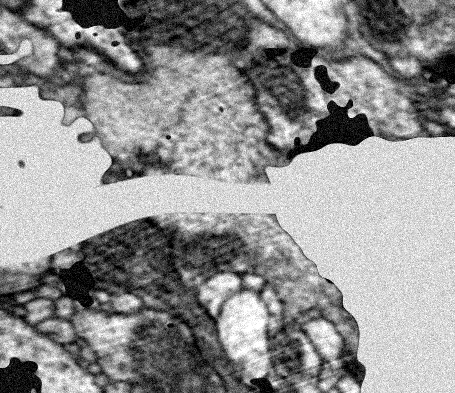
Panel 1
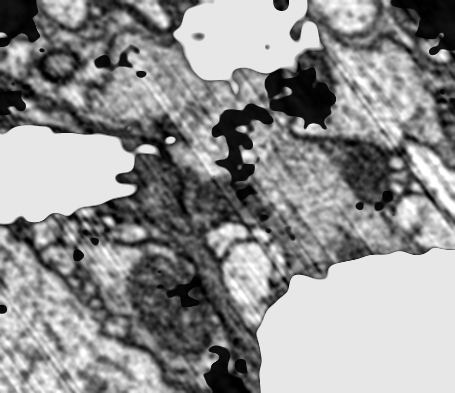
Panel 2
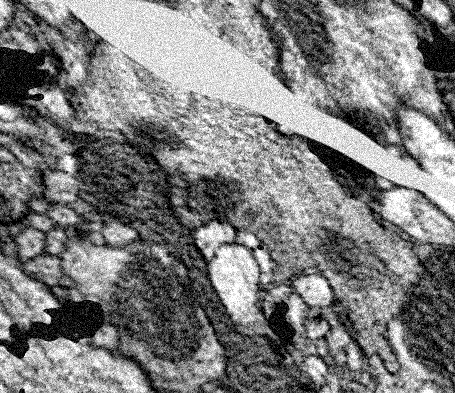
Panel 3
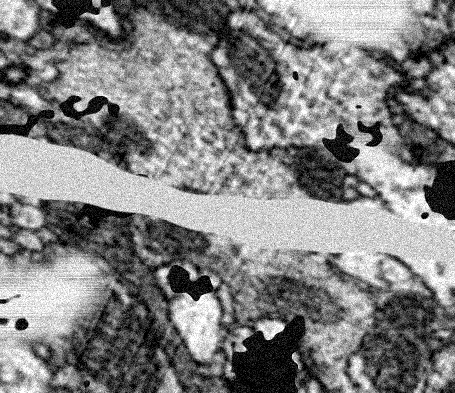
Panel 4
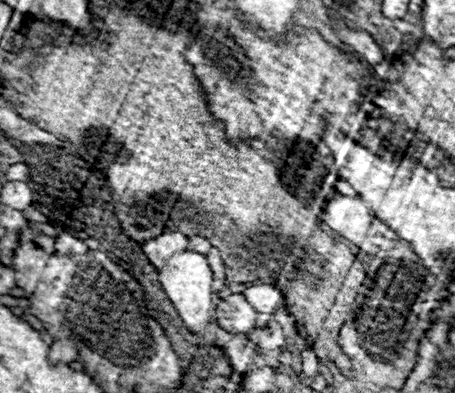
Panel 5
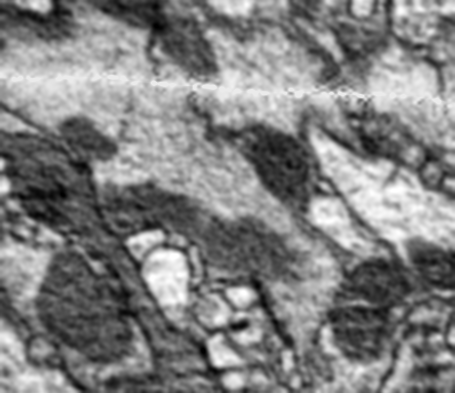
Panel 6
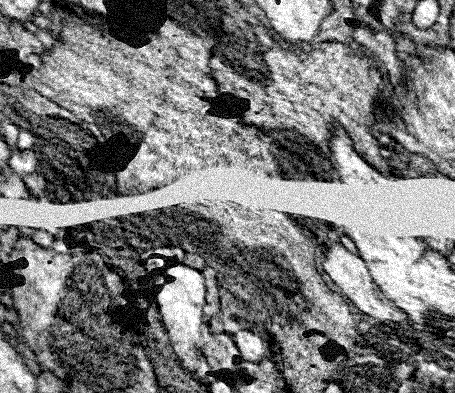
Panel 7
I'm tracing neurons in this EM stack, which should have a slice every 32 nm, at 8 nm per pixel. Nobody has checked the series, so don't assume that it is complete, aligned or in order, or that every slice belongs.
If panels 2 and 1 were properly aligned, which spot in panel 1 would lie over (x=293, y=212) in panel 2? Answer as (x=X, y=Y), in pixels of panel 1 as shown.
(x=281, y=253)

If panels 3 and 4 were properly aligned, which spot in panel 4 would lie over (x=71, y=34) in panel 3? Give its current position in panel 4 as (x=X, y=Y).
(x=41, y=47)

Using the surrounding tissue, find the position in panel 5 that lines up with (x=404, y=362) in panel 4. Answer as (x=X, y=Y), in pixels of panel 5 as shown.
(x=397, y=335)

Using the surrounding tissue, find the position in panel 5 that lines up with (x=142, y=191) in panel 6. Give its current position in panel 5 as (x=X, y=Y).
(x=160, y=195)

